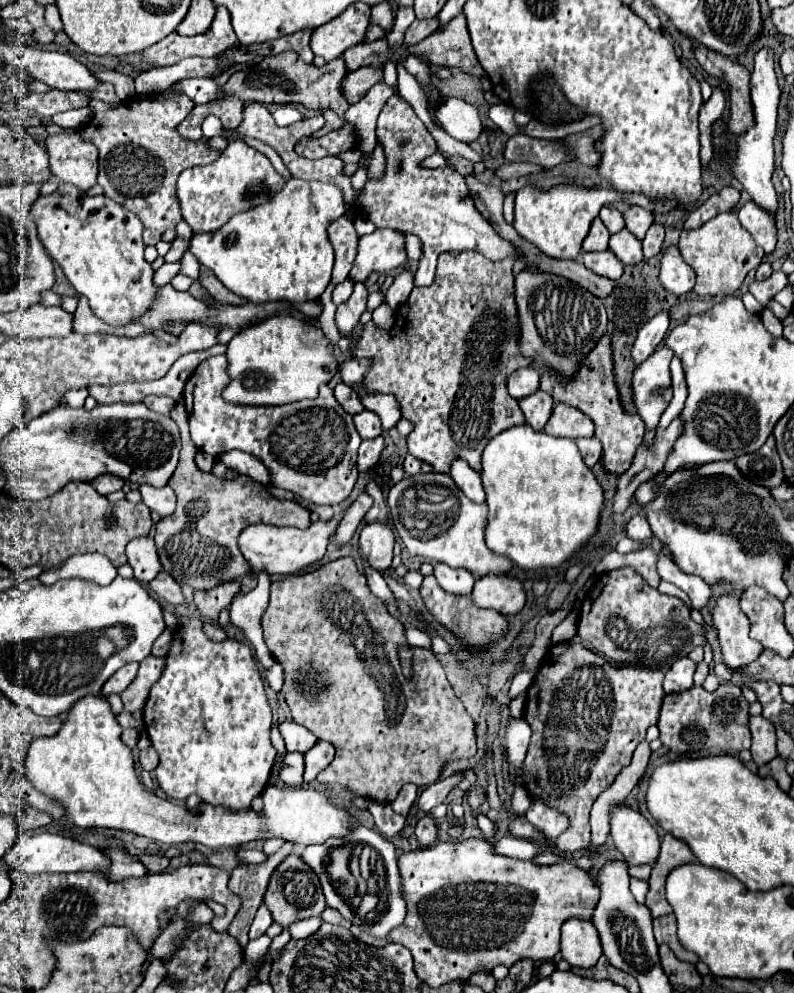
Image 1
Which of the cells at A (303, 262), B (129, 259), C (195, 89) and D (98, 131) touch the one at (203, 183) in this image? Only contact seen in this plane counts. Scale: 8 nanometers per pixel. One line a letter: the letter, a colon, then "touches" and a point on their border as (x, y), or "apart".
A: touches (240, 212)
B: apart
C: apart
D: touches (181, 173)

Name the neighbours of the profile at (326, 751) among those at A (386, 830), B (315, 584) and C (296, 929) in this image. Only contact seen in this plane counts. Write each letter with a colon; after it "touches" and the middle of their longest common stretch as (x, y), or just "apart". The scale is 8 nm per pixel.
A: apart
B: touches (333, 757)
C: apart

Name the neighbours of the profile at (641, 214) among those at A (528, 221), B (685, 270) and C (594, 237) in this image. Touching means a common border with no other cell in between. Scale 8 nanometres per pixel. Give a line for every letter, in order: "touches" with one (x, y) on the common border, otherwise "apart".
A: touches (643, 208)
B: apart
C: apart

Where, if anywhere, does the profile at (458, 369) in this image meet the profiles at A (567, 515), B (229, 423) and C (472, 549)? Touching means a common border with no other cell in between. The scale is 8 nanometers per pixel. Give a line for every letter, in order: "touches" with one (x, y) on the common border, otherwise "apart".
A: touches (482, 452)
B: apart
C: touches (441, 472)

